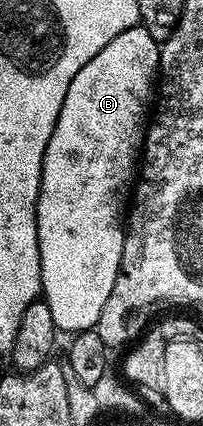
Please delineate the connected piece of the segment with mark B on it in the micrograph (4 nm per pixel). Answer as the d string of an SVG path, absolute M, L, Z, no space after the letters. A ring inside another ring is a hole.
M140 23L131 27L128 31L120 31L112 43L108 43L99 53L90 60L72 79L68 87L68 95L62 104L62 110L58 116L56 127L48 139L46 154L42 160L42 185L38 188L38 246L40 247L40 267L42 268L42 291L41 296L52 310L52 319L56 319L56 327L66 335L83 333L85 329L97 326L100 319L100 311L104 311L104 303L108 303L108 295L112 295L112 287L116 283L118 268L122 262L124 251L124 239L126 227L124 222L128 217L128 202L132 197L132 186L136 181L136 166L140 161L140 154L144 149L146 131L148 128L148 113L146 108L151 108L152 94L156 89L156 74L159 72L158 55L160 43L148 35L148 31Z

